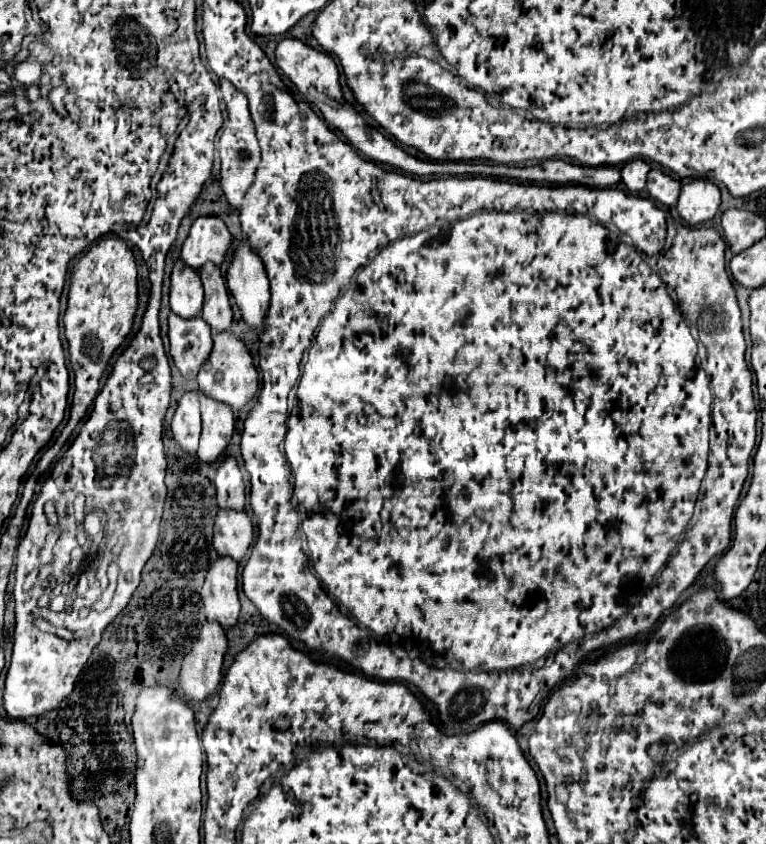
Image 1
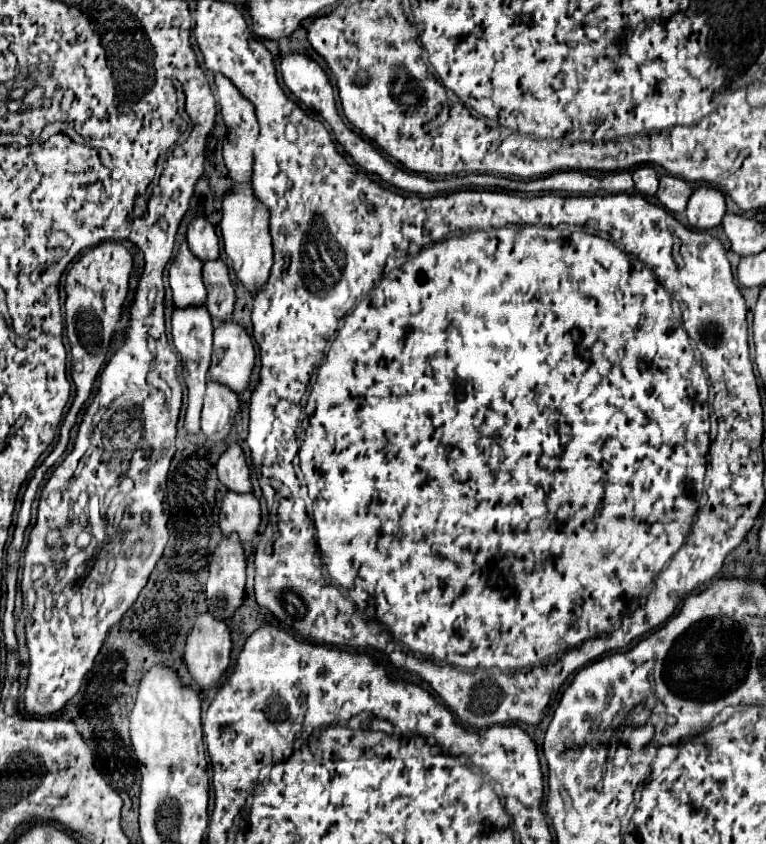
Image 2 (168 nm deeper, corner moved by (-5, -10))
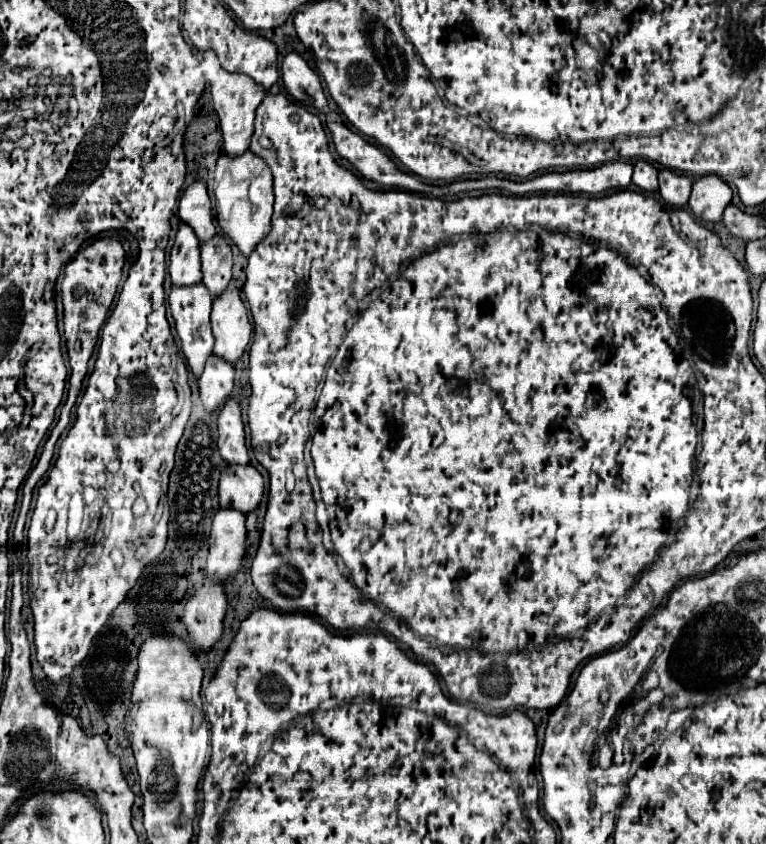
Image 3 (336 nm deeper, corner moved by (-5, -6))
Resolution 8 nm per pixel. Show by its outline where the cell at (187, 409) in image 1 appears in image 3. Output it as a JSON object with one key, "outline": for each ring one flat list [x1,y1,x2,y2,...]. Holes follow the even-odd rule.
{"outline":[[194,283,194,287,172,285,172,291,170,291,168,299,170,299,172,317,176,321,178,337,182,341,182,351,184,351,184,355,188,359,188,365,190,365,194,377,198,379,202,369,204,369,204,361,212,353,212,345,214,345,214,337,212,337,212,329,210,329,212,295,210,295,210,291,206,291,204,283]]}

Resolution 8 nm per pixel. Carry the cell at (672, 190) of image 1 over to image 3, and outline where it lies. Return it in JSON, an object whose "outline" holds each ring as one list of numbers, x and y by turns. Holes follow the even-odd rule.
{"outline":[[670,169,660,171,660,195,666,203,674,207,684,207,692,191,692,181,686,175,674,173]]}

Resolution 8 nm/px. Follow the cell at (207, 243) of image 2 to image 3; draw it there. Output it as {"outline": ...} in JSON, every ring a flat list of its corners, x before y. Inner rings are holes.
{"outline":[[194,181,184,189,178,203,178,215,184,223,188,223,194,229,196,237,202,243,214,237,216,227,212,221,212,203,204,181]]}

